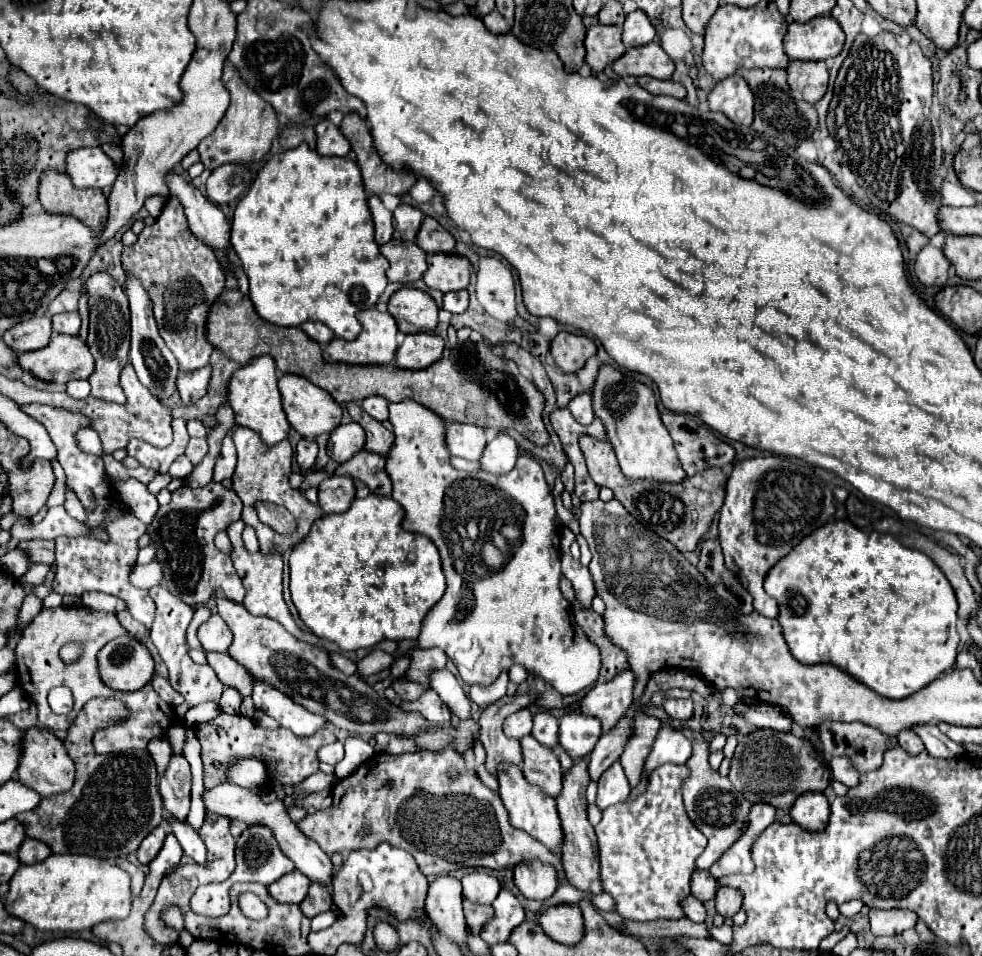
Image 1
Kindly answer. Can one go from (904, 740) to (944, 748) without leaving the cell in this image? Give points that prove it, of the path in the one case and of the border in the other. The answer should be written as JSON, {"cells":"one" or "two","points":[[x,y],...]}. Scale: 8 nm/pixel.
{"cells":"two","points":[[912,729],[914,730],[914,733],[917,734],[919,738],[921,738],[922,743],[925,745],[926,751]]}

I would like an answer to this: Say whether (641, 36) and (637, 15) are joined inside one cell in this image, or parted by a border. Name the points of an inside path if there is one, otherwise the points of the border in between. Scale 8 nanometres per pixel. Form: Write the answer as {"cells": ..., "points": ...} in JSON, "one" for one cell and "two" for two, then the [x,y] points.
{"cells":"one","points":[[643,26]]}

